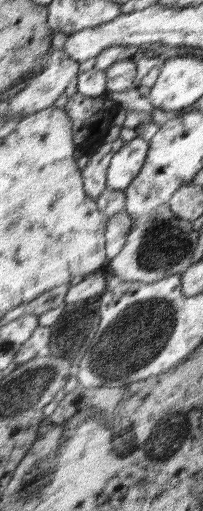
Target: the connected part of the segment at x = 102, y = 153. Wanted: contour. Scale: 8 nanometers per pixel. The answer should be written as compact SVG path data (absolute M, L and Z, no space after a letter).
M119 137L114 141L96 148L96 151L89 154L89 159L84 167L84 188L87 188L87 195L96 200L105 189L107 168L114 153L123 145L124 141Z

